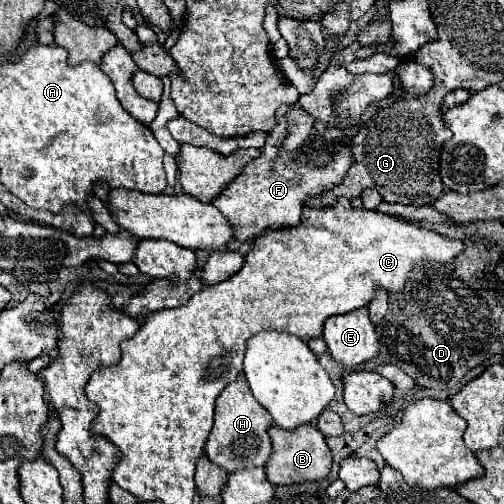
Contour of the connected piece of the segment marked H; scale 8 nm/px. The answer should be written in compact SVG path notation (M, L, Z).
M241 372L235 382L231 382L215 402L215 424L205 444L205 452L213 462L219 462L227 472L235 472L247 466L265 466L271 454L271 442L267 428L273 424L269 412L253 398L245 374Z

